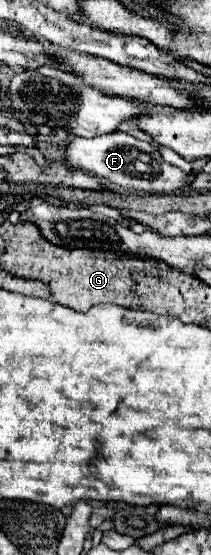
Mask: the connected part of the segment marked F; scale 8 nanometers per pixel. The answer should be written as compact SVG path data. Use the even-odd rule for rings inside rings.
M111 132L95 138L75 138L65 148L67 164L83 170L95 178L101 178L107 186L123 188L123 190L139 190L145 194L173 194L193 180L193 174L185 174L179 168L167 164L159 150L155 150L149 142L141 142L123 132Z

